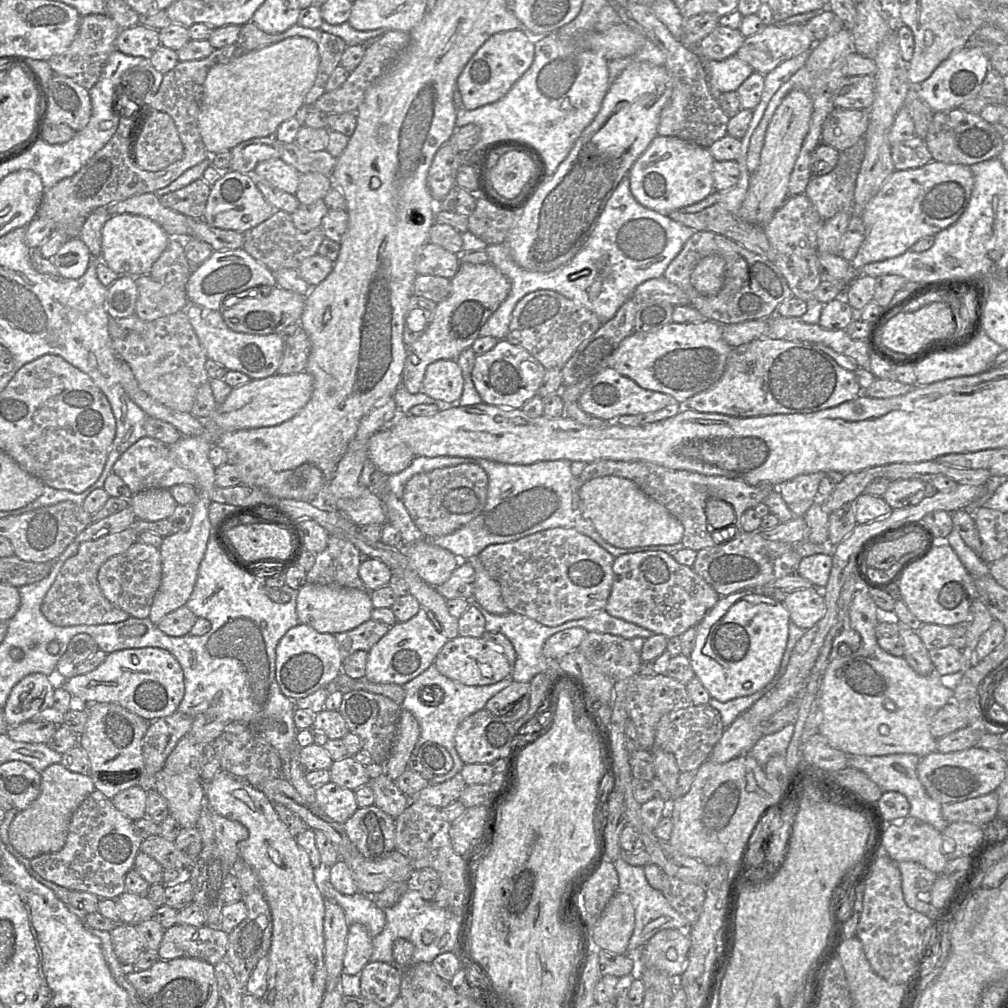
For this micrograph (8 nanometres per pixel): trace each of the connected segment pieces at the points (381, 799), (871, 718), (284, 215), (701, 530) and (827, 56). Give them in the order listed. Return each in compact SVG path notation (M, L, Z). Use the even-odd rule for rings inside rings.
M384 773L370 779L369 785L375 795L374 804L394 819L410 804L411 799L404 795L396 783Z
M859 586L854 592L849 609L850 625L859 633L861 646L849 656L837 657L828 666L821 685L822 722L819 733L830 745L847 756L886 756L914 754L923 758L937 751L937 739L930 732L931 718L953 700L952 684L935 669L928 676L917 674L903 656L893 656L878 645L875 627L885 616L876 606L868 590Z
M276 210L267 220L246 231L244 236L244 250L272 272L282 268L297 270L304 259L318 253L318 248L325 238L321 226L301 232L294 226L291 214L283 210Z
M644 460L595 461L588 463L581 475L577 478L584 483L591 479L604 476L617 476L629 479L646 495L665 506L683 525L684 534L681 540L683 547L696 552L726 543L736 538L743 532L743 513L747 509L754 508L757 504L762 503L774 489L777 489L777 486L772 484L749 485L742 479L704 475L689 470L675 470ZM710 498L723 500L733 507L735 519L732 524L720 530L712 530L709 527L705 514L705 505Z
M843 28L841 31L833 36L816 42L805 62L805 68L799 69L773 95L766 108L763 118L761 119L759 125L752 135L746 159L747 169L751 174L756 171L760 164L761 152L765 144L768 126L776 109L790 91L794 89L801 89L810 95L813 103L813 110L811 114L808 133L804 139L802 148L798 155L798 158L796 159L793 171L790 176L788 192L789 196L805 193L806 187L810 179L813 177L813 173L810 167L811 156L816 147L821 144L821 134L825 120L835 109L834 97L838 93L839 88L842 86L842 81L846 78L843 73L844 62L846 57L852 52L855 52L855 45L852 33L845 28Z

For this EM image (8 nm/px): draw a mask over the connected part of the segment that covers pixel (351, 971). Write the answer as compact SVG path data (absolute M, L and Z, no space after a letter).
M363 924L349 925L346 951L343 958L343 973L348 975L360 974L370 960L373 949L372 939Z

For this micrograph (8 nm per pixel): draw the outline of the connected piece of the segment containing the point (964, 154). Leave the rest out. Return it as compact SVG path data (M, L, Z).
M960 108L936 112L924 139L932 160L971 166L998 157L1003 149L1003 137L993 124L979 114L972 114Z

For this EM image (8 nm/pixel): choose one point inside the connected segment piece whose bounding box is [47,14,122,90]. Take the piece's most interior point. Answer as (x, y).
(83, 61)

